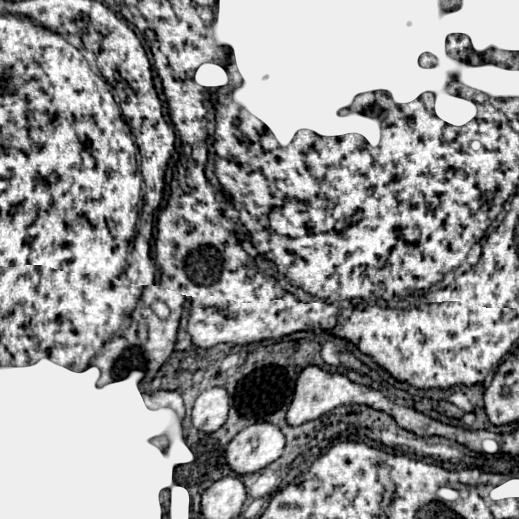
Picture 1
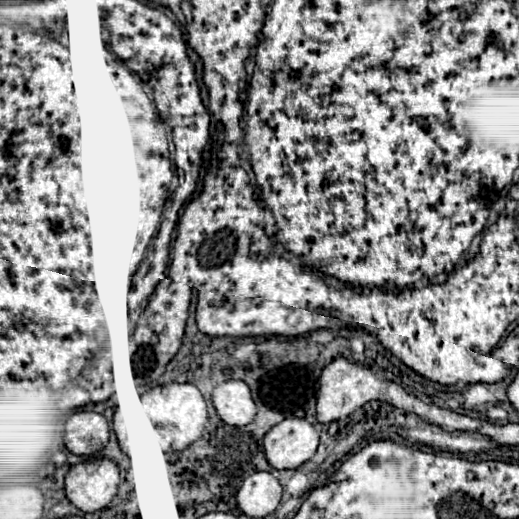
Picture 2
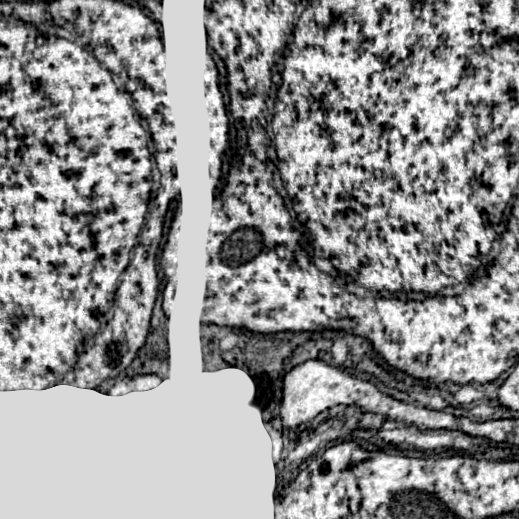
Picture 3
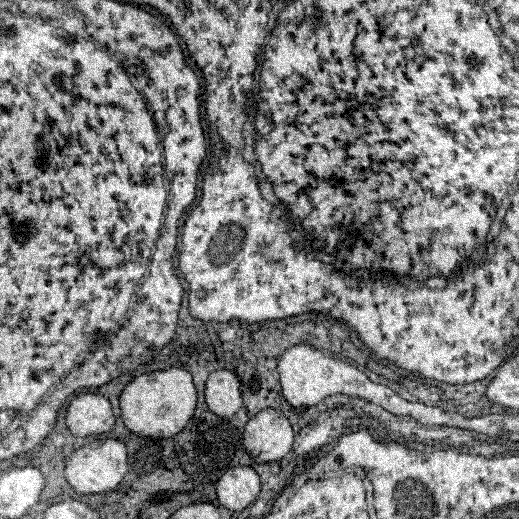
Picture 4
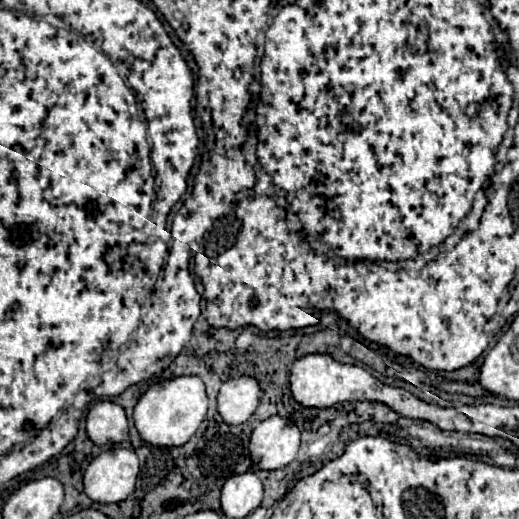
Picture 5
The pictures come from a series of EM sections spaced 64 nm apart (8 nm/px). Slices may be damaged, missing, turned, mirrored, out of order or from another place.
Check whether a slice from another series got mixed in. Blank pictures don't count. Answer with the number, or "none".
none

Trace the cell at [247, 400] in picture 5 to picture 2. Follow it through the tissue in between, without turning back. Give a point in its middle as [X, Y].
[234, 406]

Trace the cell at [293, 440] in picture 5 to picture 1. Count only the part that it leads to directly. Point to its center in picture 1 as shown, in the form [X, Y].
[255, 449]

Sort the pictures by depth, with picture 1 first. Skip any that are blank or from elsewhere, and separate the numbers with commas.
1, 2, 3, 4, 5

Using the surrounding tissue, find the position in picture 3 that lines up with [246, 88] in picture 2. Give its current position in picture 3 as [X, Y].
[265, 96]

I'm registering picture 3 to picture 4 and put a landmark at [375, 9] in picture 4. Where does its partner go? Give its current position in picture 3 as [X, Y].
[403, 5]

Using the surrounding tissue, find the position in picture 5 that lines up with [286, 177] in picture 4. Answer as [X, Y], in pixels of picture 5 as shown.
[275, 175]

